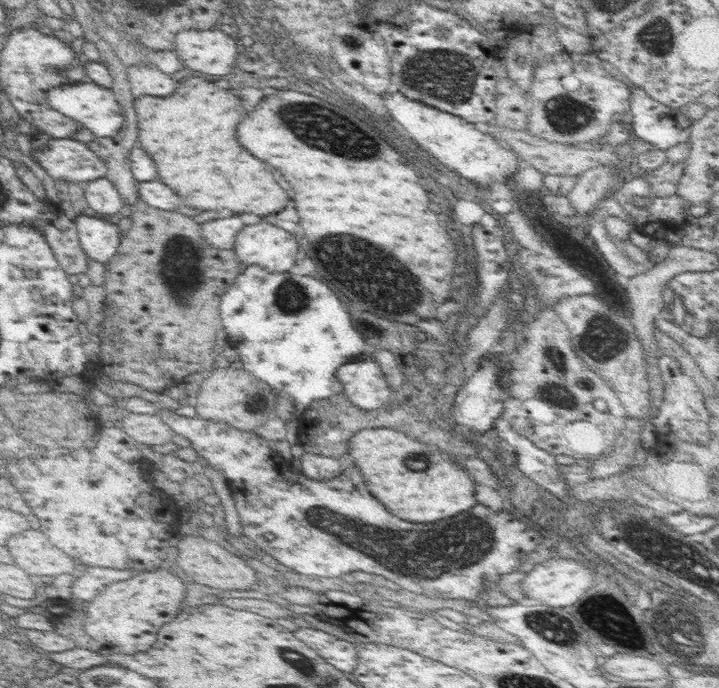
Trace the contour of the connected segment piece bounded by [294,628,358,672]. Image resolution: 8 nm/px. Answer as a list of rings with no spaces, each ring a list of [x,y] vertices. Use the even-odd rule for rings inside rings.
[[[300,628],[300,630],[294,631],[294,634],[296,634],[296,638],[306,642],[306,646],[316,650],[322,658],[326,658],[338,670],[342,670],[342,672],[356,670],[356,666],[358,666],[356,646],[350,644],[347,639],[341,639],[328,632],[314,630],[314,628]]]

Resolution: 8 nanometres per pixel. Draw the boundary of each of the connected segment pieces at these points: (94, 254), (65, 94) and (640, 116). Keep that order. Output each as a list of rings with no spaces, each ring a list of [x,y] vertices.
[[[80,215],[76,217],[75,225],[82,250],[88,258],[106,263],[118,252],[121,238],[116,221]]]
[[[76,82],[76,84],[54,86],[46,92],[46,101],[54,110],[60,111],[65,117],[70,117],[82,123],[82,128],[87,128],[96,137],[112,138],[112,136],[118,134],[122,124],[124,124],[120,105],[113,90],[92,82]]]
[[[638,86],[629,90],[635,138],[662,151],[688,141],[691,124],[680,108],[660,104]]]

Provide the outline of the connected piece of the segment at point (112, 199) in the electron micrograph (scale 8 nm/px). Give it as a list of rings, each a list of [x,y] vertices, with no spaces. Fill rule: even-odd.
[[[106,177],[82,184],[85,206],[100,214],[114,214],[123,207],[123,198],[115,184]]]

